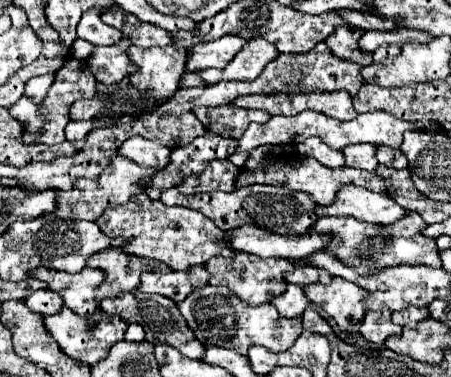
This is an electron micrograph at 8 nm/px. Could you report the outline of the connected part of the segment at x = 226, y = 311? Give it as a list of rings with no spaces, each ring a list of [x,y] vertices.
[[[206,285],[202,289],[192,289],[192,293],[178,303],[178,309],[190,325],[192,333],[198,337],[198,341],[202,341],[204,345],[222,345],[238,349],[238,353],[242,355],[246,355],[246,349],[250,345],[262,345],[276,353],[286,351],[302,333],[302,317],[284,319],[270,303],[250,307],[244,301],[238,301],[238,297],[234,297],[234,293],[230,293],[226,287]]]

